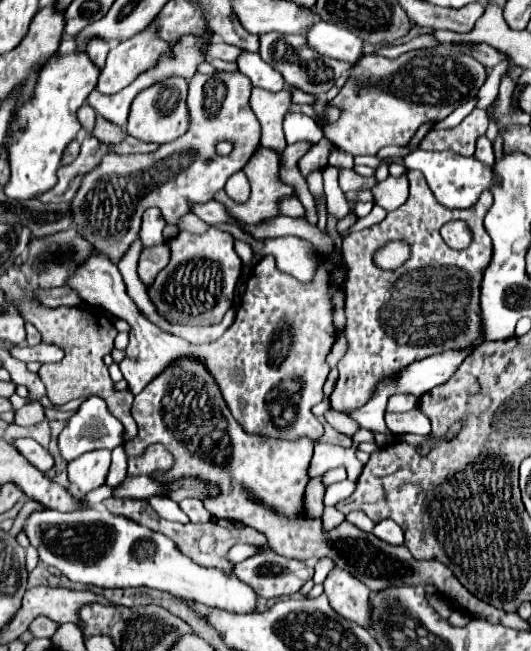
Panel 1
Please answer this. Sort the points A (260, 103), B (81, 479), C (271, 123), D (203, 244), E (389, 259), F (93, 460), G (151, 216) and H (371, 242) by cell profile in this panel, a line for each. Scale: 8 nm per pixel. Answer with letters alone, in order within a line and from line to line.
A C
B F
D
E
G
H

